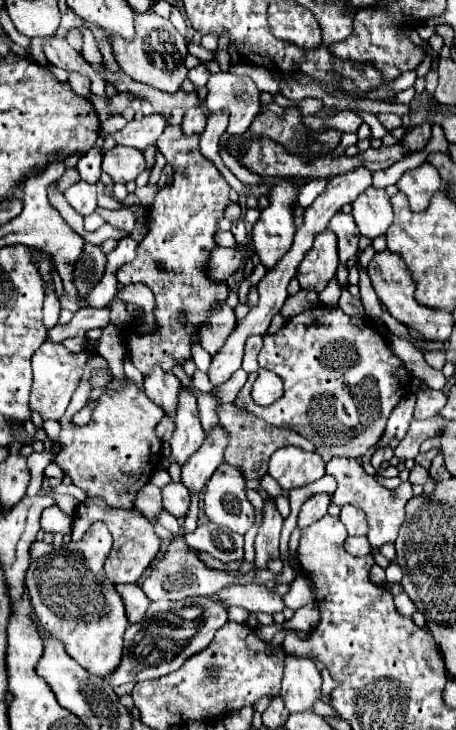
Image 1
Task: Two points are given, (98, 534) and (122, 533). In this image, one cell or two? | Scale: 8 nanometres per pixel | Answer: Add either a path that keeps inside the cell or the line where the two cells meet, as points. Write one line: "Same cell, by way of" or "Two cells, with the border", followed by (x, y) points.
Two cells, with the border (72, 540), (74, 542), (81, 540), (92, 527), (92, 524), (103, 522), (109, 528), (112, 535), (112, 549), (108, 552), (105, 562)

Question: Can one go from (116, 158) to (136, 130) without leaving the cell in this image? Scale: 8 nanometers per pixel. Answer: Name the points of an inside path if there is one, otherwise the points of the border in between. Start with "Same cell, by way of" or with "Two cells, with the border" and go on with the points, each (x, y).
Two cells, with the border (117, 144), (131, 146), (140, 149), (143, 152)

